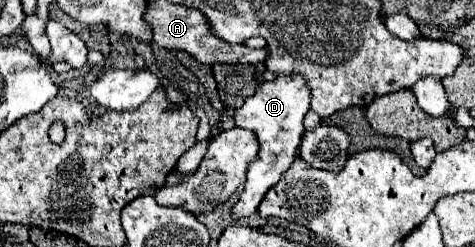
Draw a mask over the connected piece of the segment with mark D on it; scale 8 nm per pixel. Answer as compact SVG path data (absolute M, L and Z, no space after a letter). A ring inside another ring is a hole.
M275 77L273 83L263 83L261 89L249 99L245 99L245 105L235 111L235 125L243 129L255 131L259 139L259 155L253 165L247 169L247 183L239 197L239 201L231 209L231 219L239 221L257 211L257 205L261 203L261 197L267 189L271 189L281 175L289 169L289 165L295 159L295 151L303 137L303 117L309 111L309 89L303 81L303 77Z

